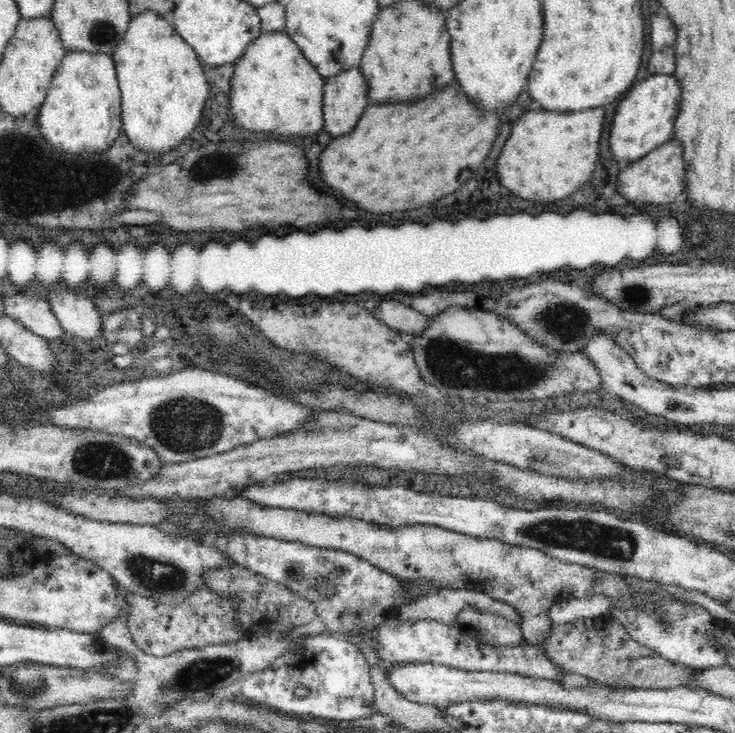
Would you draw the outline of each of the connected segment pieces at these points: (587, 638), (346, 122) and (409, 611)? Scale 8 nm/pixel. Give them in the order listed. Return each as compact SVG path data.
M601 617L573 620L566 624L549 626L544 640L537 644L550 662L565 671L578 672L603 685L622 685L638 689L670 689L680 686L696 687L696 674L701 669L684 666L662 658L650 647L628 637L615 620L605 621Z
M354 66L326 80L323 90L323 130L332 138L348 134L367 104L365 80Z
M437 589L432 591L430 595L416 599L415 601L408 601L402 605L393 615L397 622L416 622L416 620L435 620L440 623L453 624L453 618L457 612L464 608L474 608L480 612L489 612L496 616L504 617L508 622L513 622L518 626L522 624L522 613L516 607L496 600L490 595L482 591L476 592L462 589Z

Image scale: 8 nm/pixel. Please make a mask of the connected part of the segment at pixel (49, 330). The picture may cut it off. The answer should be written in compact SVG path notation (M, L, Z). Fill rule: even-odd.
M16 294L4 300L5 314L23 324L36 336L47 341L58 340L66 333L46 300L28 294Z

